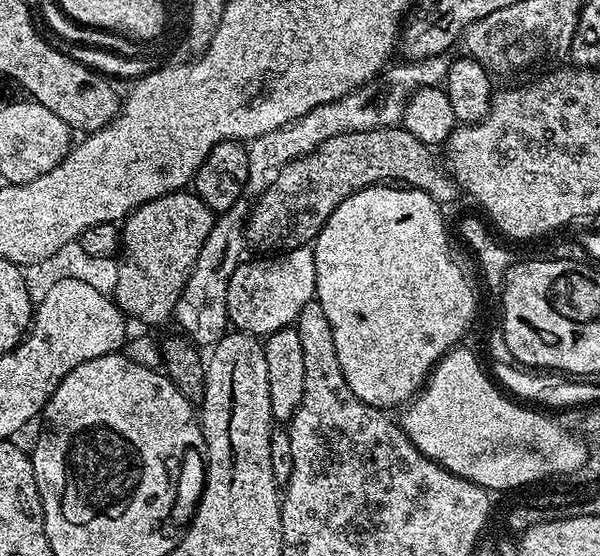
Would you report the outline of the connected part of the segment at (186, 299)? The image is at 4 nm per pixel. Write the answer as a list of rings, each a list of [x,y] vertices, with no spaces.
[[[441,56],[400,62],[398,66],[389,65],[374,81],[364,84],[350,95],[332,103],[319,104],[295,123],[277,131],[267,132],[247,143],[247,182],[244,196],[240,197],[230,210],[221,213],[215,219],[173,312],[175,321],[179,322],[182,328],[180,330],[197,347],[211,348],[227,333],[230,324],[229,282],[234,270],[245,257],[245,248],[248,248],[247,222],[251,212],[251,200],[259,199],[259,196],[274,184],[285,165],[314,151],[327,139],[342,133],[399,125],[403,121],[406,100],[420,88],[439,87],[448,75],[448,66],[449,61]]]

